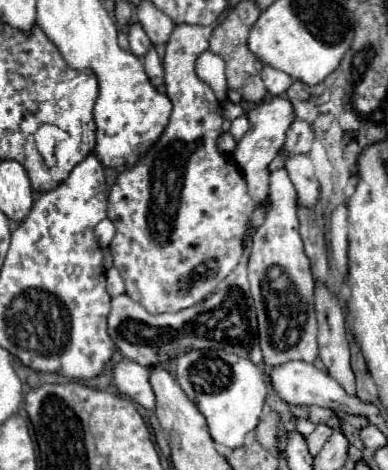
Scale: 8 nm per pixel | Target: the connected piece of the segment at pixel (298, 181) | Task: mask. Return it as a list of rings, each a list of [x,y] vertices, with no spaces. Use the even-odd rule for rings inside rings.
[[[291,155],[285,159],[285,169],[291,177],[291,183],[297,189],[299,205],[315,207],[319,201],[319,181],[313,173],[313,163],[309,155]]]

